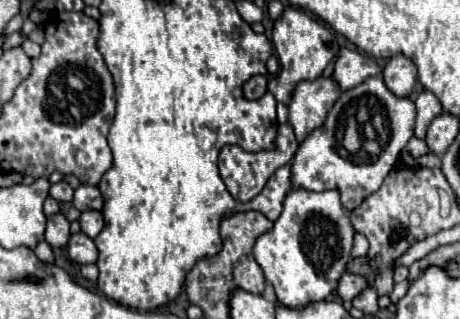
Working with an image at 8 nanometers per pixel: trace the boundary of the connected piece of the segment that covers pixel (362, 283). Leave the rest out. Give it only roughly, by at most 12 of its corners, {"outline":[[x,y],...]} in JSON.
{"outline":[[343,273],[337,295],[351,301],[369,285],[369,279]]}

